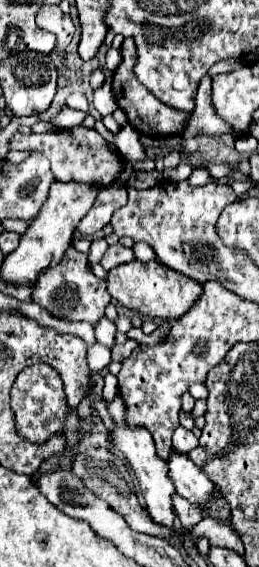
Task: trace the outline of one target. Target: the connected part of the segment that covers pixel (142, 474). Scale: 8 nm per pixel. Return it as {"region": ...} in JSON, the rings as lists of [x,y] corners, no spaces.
{"region":[[[117,394],[111,402],[107,402],[107,412],[109,416],[113,418],[113,430],[111,430],[111,442],[113,442],[113,448],[125,456],[125,460],[129,462],[129,466],[133,468],[137,480],[139,480],[139,486],[141,486],[141,492],[143,492],[143,498],[145,498],[145,506],[147,506],[147,512],[149,516],[157,522],[157,524],[163,524],[163,526],[173,526],[173,504],[171,504],[171,494],[175,492],[175,486],[173,482],[169,480],[167,476],[167,462],[161,460],[155,452],[155,444],[153,444],[153,438],[151,434],[147,432],[147,428],[129,428],[129,422],[125,420],[125,404],[121,402],[121,396]]]}

